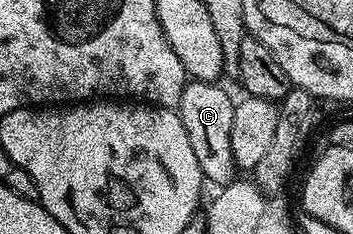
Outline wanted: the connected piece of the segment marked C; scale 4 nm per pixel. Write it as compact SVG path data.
M191 79L180 98L177 111L188 130L188 142L192 142L192 154L200 162L200 170L207 181L217 186L230 184L236 178L236 165L232 158L232 114L235 101L221 88L221 83Z

